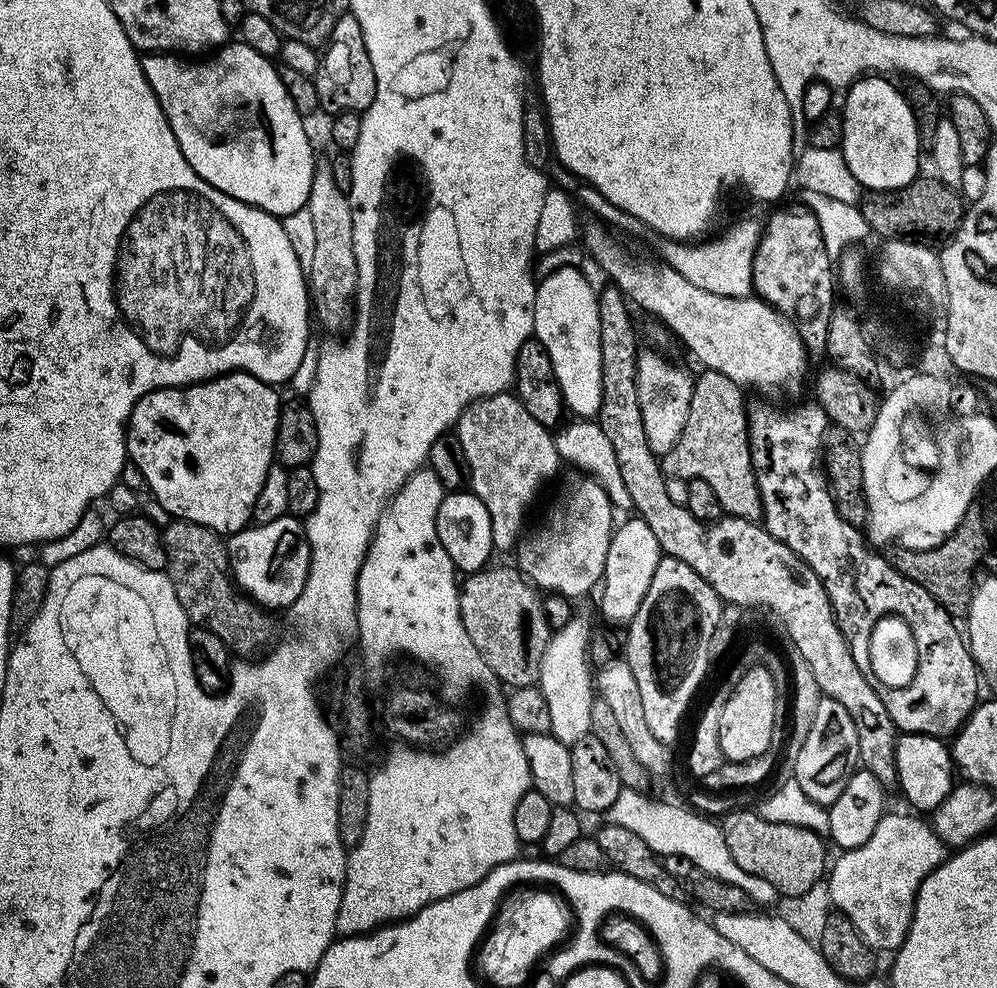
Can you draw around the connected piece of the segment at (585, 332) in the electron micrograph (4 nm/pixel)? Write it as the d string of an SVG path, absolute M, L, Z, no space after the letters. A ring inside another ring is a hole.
M577 268L554 270L536 286L534 298L535 339L546 346L554 378L564 396L565 409L576 418L592 418L602 406L602 338L598 318L597 289Z

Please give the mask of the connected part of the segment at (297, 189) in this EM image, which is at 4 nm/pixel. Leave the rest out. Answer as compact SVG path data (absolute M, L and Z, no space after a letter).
M243 42L223 45L215 54L201 59L204 60L201 64L187 64L184 60L187 59L176 54L148 54L140 65L194 174L210 182L210 186L277 218L305 207L314 167L312 140L304 129L305 117L294 110L290 94L286 94L286 86L282 86L282 78L278 78L276 64Z

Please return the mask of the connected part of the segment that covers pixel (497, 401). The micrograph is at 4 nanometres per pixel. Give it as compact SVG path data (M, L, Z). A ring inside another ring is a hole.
M506 391L474 401L456 421L454 434L466 450L470 491L490 514L493 549L511 553L525 531L524 519L536 495L562 468L553 433L534 419L515 394Z

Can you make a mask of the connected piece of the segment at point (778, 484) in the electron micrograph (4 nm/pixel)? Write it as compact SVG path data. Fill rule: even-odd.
M815 402L809 404L800 404L797 408L792 408L789 412L779 412L776 408L767 408L766 405L760 404L757 408L754 406L748 408L748 445L750 446L750 462L754 466L754 478L758 482L758 494L760 495L760 514L762 517L762 526L774 538L778 538L778 542L782 542L799 558L806 566L810 566L810 570L814 570L814 574L818 574L818 578L822 582L822 586L826 590L826 594L830 598L830 606L834 610L834 618L838 622L838 630L842 630L842 634L846 638L846 642L850 646L850 654L854 654L854 662L858 662L858 670L862 670L862 674L866 674L866 682L870 682L870 686L874 686L874 690L878 694L878 698L882 698L882 706L886 706L886 714L890 714L890 718L896 723L897 729L901 733L913 732L914 734L922 734L923 736L939 736L941 738L951 738L959 732L960 727L966 722L966 718L973 710L976 709L980 692L980 680L976 677L978 673L978 665L972 652L968 649L965 637L956 629L957 621L953 616L945 610L933 598L930 593L925 590L921 584L914 582L910 578L906 578L895 568L888 560L887 555L876 552L868 552L870 549L869 541L866 539L865 533L859 527L850 522L846 522L846 518L842 518L836 509L836 503L832 498L831 491L828 487L828 477L826 469L822 463L822 449L824 446L824 434L829 427L830 421L825 414L823 408ZM883 616L899 616L901 620L906 622L906 626L910 626L912 631L912 647L914 649L914 671L910 682L906 686L885 686L884 683L878 682L878 677L874 674L874 666L870 666L870 654L868 647L870 646L870 634L874 634L874 626L878 626L878 622Z

